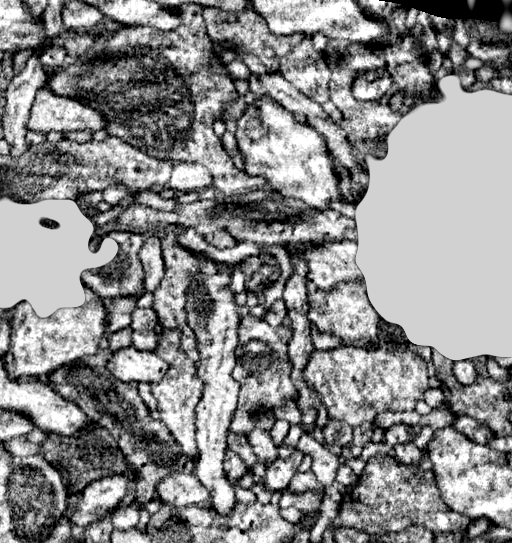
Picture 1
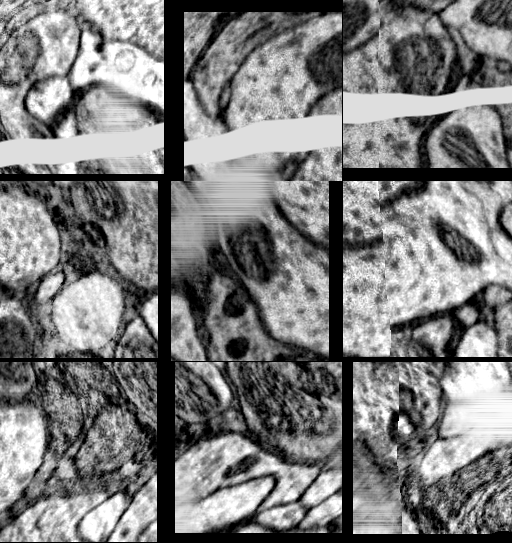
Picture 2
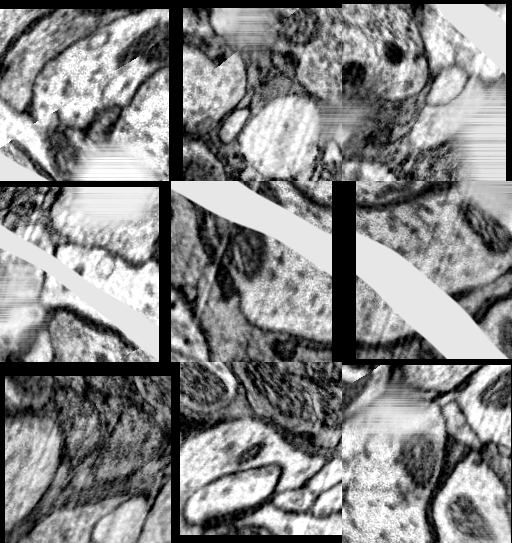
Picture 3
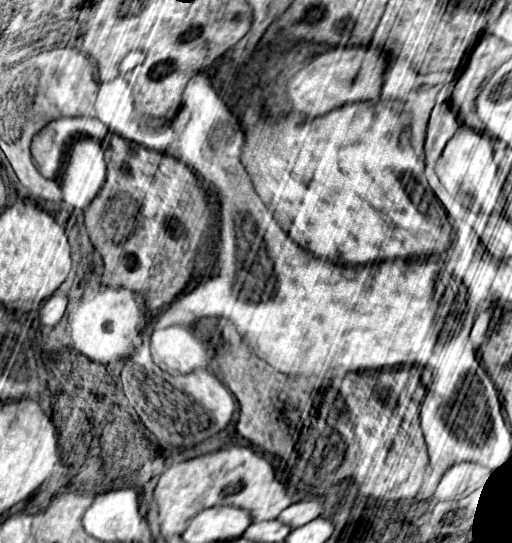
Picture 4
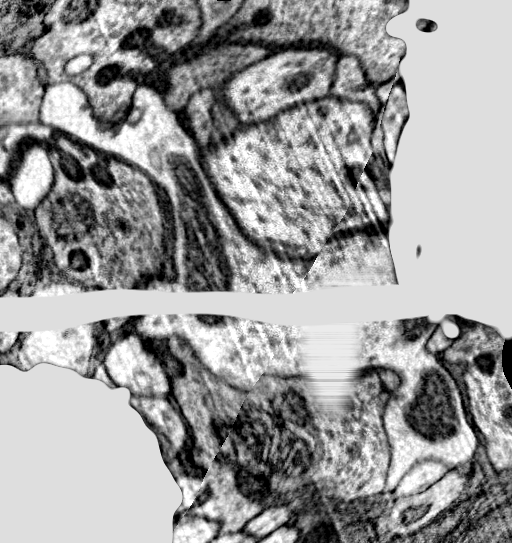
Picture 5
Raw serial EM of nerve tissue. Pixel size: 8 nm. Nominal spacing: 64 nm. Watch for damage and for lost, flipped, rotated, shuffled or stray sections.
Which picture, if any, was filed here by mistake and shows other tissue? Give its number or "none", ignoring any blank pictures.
1

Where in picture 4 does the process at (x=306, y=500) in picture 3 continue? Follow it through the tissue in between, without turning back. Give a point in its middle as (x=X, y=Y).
(x=272, y=532)

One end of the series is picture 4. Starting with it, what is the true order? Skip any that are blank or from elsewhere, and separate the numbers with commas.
4, 5, 3, 2

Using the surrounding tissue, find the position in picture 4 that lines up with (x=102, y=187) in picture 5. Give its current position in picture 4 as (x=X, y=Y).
(x=153, y=186)

